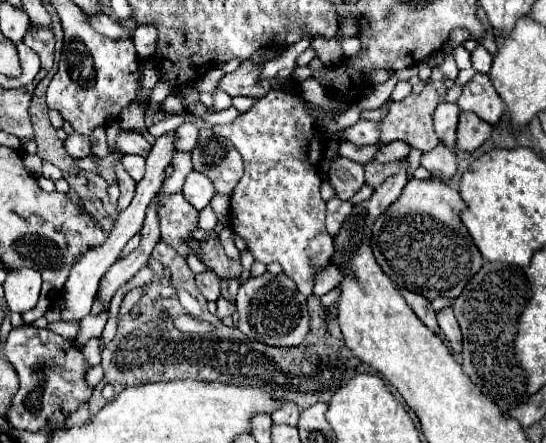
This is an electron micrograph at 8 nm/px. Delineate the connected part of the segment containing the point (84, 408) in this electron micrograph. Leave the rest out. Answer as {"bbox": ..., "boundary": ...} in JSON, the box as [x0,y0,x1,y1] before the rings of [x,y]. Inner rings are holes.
{"bbox":[66,404,89,427],"boundary":[[[83,404],[76,412],[72,413],[66,420],[66,427],[83,425],[89,419],[89,404]]]}

